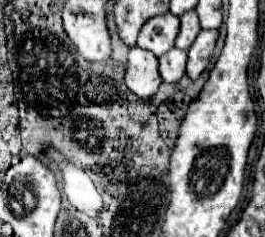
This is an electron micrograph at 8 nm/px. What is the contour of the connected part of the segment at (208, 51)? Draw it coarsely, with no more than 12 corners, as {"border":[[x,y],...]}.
{"border":[[201,31],[189,47],[187,75],[199,79],[215,51],[219,31]]}

